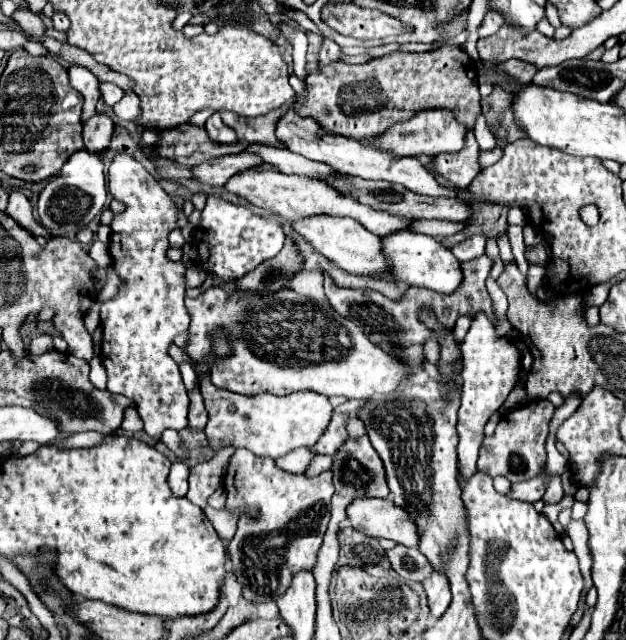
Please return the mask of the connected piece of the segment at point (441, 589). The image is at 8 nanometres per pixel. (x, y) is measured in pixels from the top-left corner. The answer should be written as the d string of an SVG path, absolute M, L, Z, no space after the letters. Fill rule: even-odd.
M432 573L424 583L424 591L428 597L428 607L430 607L430 615L434 619L438 619L450 605L450 587L444 575L440 573Z

